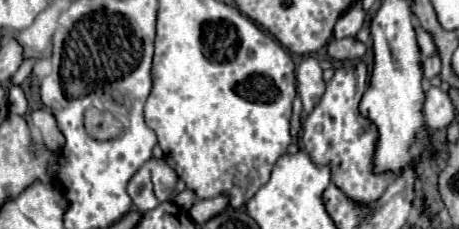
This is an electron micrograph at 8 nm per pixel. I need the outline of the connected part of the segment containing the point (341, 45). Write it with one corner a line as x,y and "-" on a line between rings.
345,37
345,39
331,39
327,51
333,59
357,59
365,55
367,47
355,37

